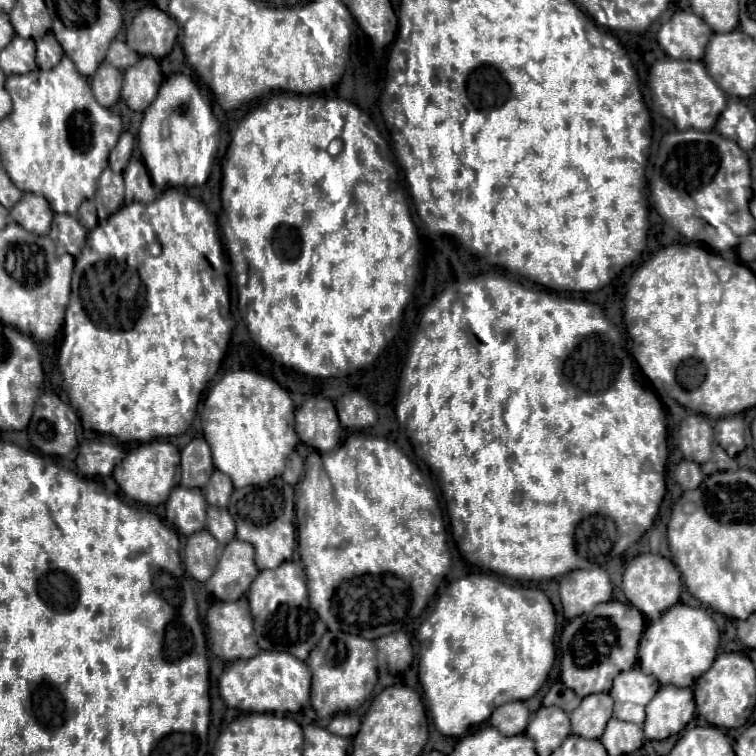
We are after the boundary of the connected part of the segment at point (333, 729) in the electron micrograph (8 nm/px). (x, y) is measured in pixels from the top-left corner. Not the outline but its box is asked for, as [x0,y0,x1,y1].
[328,713,360,737]

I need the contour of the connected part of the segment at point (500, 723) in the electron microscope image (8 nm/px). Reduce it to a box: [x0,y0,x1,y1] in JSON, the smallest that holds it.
[490,701,528,735]

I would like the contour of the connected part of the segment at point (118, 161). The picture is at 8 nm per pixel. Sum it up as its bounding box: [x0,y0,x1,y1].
[110,133,134,173]

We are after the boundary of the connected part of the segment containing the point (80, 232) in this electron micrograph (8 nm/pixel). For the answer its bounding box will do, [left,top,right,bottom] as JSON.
[48,215,88,257]

